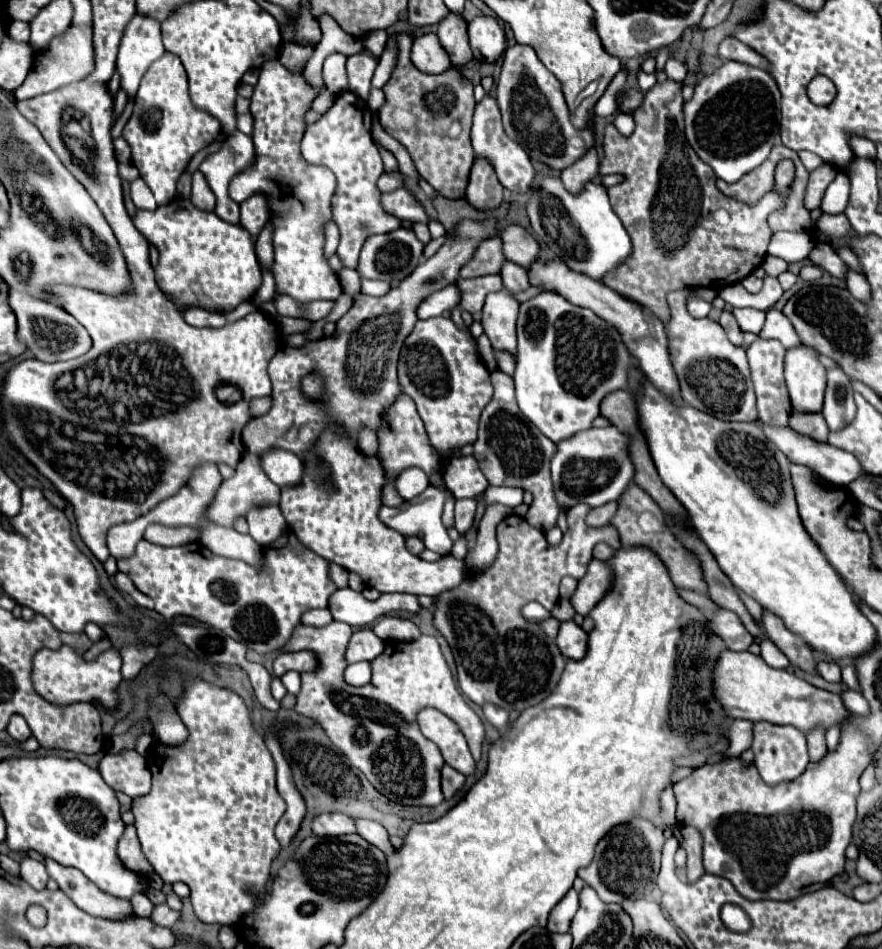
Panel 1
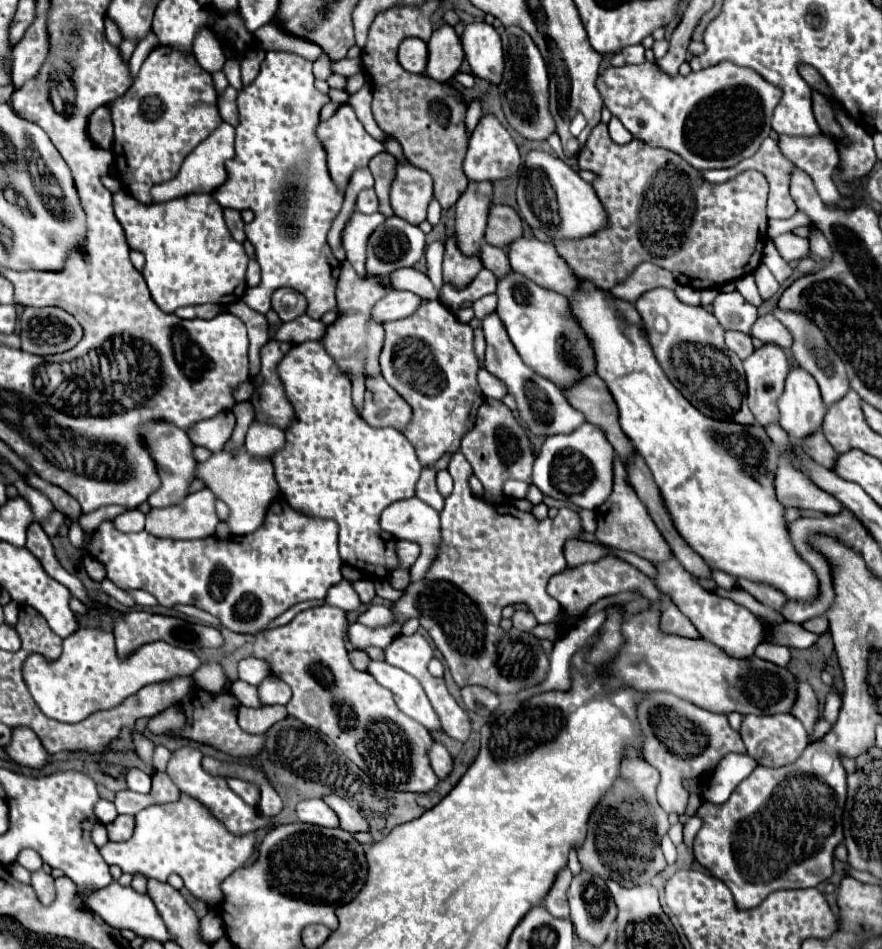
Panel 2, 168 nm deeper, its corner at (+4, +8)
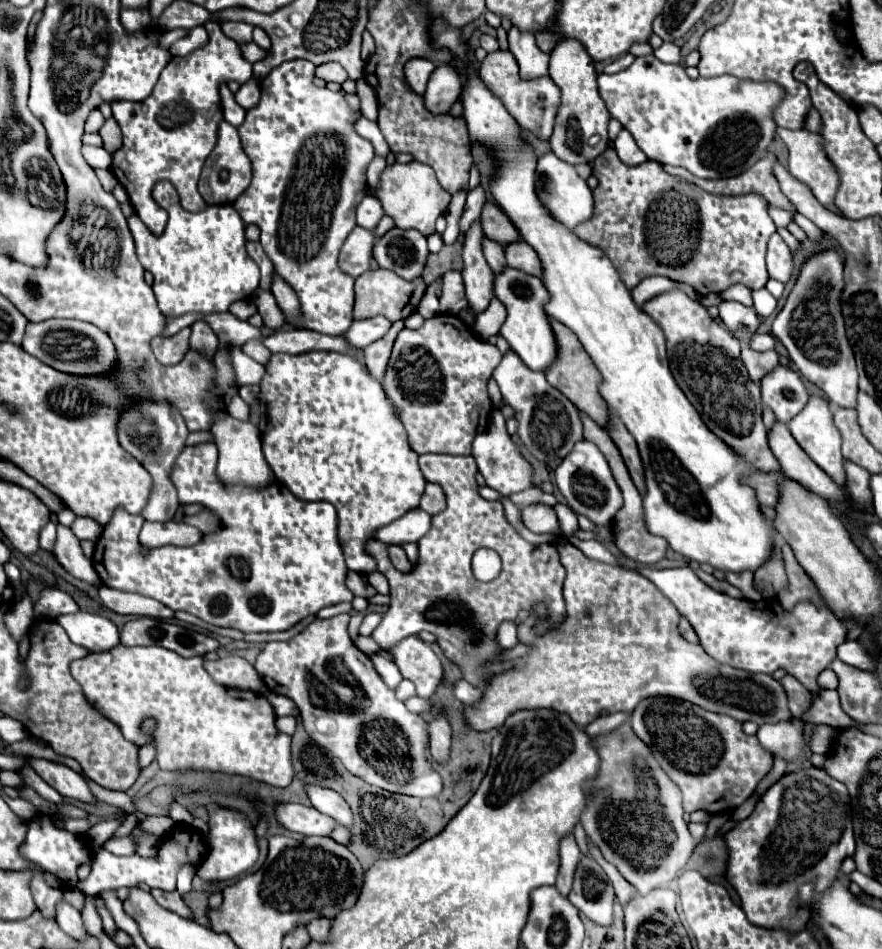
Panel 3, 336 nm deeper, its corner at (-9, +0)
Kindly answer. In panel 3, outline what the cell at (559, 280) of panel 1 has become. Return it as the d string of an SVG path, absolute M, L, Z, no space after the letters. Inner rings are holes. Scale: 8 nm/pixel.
M514 241L514 243L506 245L504 251L506 251L506 265L508 267L542 277L542 265L538 261L538 255L524 241Z

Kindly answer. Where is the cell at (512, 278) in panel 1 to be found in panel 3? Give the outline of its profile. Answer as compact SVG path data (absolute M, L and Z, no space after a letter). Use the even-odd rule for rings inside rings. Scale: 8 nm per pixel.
M488 237L482 239L482 251L484 251L484 257L490 265L490 269L494 273L500 273L504 267L506 267L506 257L504 257L504 247Z

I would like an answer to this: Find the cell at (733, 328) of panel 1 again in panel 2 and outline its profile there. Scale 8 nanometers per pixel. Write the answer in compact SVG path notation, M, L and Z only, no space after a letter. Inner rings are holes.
M725 331L725 343L741 359L749 357L749 353L753 353L753 349L755 349L753 343L751 343L751 335L749 333L741 333L741 331Z

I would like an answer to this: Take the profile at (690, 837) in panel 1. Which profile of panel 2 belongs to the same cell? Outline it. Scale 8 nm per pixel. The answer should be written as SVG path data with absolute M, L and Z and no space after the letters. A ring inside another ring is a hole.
M687 817L687 821L683 823L683 843L687 845L689 853L693 853L693 841L695 841L695 835L699 833L699 829L701 829L699 817Z

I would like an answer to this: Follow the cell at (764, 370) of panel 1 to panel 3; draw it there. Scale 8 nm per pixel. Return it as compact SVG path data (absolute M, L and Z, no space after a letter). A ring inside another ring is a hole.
M778 365L772 373L764 377L760 387L762 403L768 405L774 411L776 419L782 423L796 417L810 397L802 377L794 369L786 369L782 365Z

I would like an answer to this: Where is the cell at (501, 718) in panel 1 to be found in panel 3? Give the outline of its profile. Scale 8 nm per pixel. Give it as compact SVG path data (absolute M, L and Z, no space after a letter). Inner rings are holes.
M460 679L454 683L454 697L466 705L474 705L476 701L480 701L480 695L482 695L482 689L470 685L466 679Z

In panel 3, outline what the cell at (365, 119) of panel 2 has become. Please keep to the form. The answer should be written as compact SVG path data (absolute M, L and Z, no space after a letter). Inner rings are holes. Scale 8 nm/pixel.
M412 161L412 163L392 163L386 165L386 169L380 173L380 185L376 187L374 195L380 199L384 213L394 219L394 225L400 229L416 229L422 235L434 233L434 221L444 215L450 203L450 193L446 193L436 179L436 173L432 167Z

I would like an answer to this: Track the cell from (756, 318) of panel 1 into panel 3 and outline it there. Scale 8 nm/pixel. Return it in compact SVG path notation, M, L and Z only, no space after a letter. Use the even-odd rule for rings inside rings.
M722 301L722 305L718 305L718 311L720 311L720 319L726 325L726 329L734 337L738 337L742 343L748 343L760 325L756 311L736 301Z

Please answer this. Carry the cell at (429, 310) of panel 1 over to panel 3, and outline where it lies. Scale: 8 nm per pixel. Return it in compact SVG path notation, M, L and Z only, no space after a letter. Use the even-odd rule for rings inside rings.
M372 317L372 319L360 319L350 325L350 329L344 333L344 339L354 349L364 349L366 345L378 341L384 337L384 333L390 329L390 321L386 317Z

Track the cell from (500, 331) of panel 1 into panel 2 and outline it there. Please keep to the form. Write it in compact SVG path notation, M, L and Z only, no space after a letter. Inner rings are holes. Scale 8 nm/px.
M495 311L485 315L481 325L485 331L485 341L487 341L485 367L507 385L507 391L515 397L517 409L519 409L529 433L541 435L541 437L549 437L553 433L565 433L565 431L571 433L573 429L577 429L579 425L583 425L587 421L585 415L581 411L573 409L571 403L563 397L563 393L551 381L545 381L541 375L533 373L533 369L525 367L517 349L513 347L513 343L509 341L509 337L505 333L505 325L499 321L499 315Z

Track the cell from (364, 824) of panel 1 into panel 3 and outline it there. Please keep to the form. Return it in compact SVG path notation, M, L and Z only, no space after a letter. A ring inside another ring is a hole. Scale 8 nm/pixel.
M306 785L304 789L306 789L306 795L308 795L314 809L318 809L324 815L330 815L332 819L336 819L336 823L350 827L350 821L352 821L350 807L336 791L318 787L318 785Z

